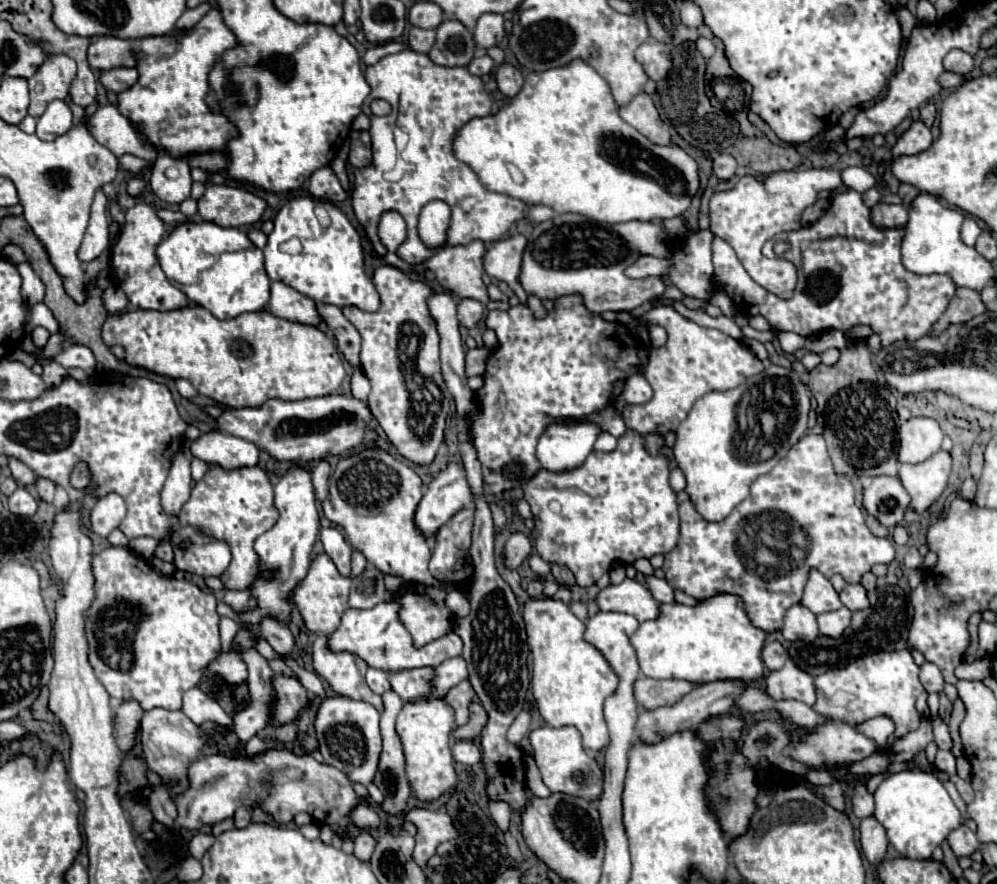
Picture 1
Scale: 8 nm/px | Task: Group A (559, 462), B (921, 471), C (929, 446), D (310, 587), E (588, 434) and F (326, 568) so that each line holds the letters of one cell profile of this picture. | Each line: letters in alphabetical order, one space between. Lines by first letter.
A E
B
C
D F

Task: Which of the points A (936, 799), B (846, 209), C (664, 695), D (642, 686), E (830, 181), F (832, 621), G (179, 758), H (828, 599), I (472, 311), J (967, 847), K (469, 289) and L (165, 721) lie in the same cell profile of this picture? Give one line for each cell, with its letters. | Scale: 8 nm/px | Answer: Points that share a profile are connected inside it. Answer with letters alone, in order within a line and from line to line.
A
B
C D
E
F
G L
H
I
J
K

